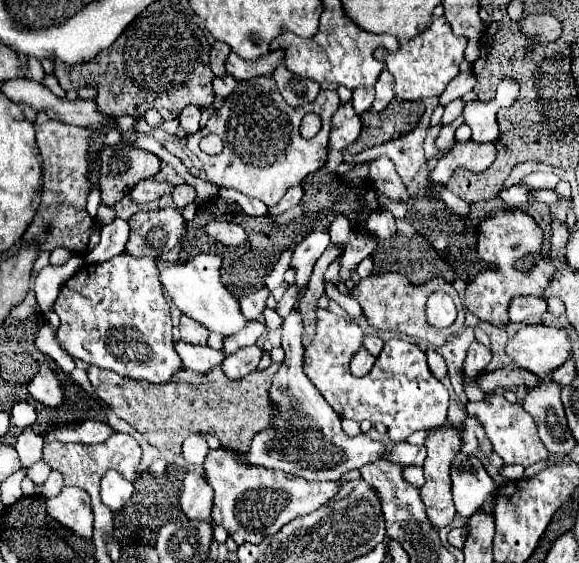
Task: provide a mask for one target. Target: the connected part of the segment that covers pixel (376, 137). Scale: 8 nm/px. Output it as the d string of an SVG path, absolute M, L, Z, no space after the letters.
M394 99L382 113L376 113L374 109L362 113L360 115L362 117L362 133L350 145L348 151L360 153L360 151L380 145L384 141L392 141L392 139L398 139L400 135L410 133L418 125L420 117L424 115L424 109L426 107L422 101Z

